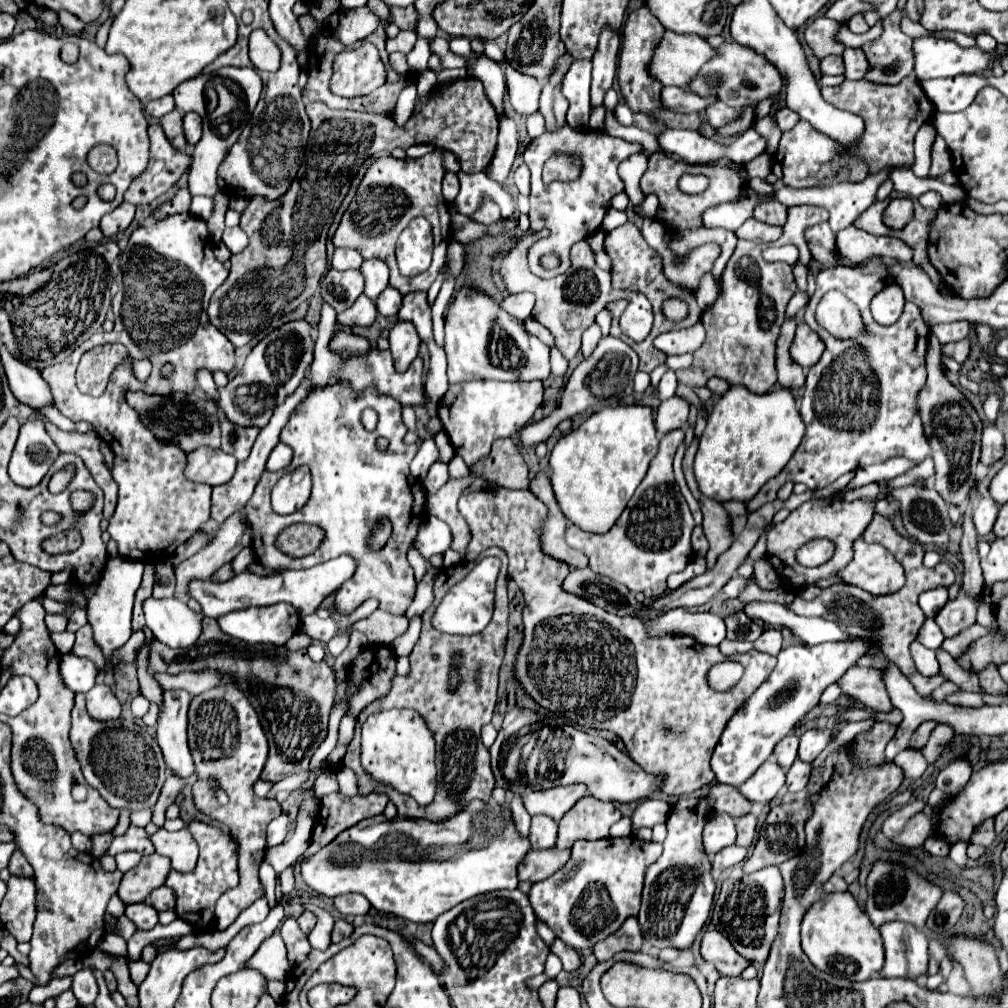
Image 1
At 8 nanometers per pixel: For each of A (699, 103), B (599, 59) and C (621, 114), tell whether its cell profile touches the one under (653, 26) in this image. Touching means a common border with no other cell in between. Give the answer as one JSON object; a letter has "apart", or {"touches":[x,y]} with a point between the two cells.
{"A":{"touches":[673,109]},"B":{"touches":[617,53]},"C":{"touches":[629,108]}}

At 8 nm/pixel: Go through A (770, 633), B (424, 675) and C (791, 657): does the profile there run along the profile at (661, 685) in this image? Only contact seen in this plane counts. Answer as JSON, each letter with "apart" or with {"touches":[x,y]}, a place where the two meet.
{"A":{"touches":[764,652]},"B":{"touches":[506,555]},"C":{"touches":[733,715]}}

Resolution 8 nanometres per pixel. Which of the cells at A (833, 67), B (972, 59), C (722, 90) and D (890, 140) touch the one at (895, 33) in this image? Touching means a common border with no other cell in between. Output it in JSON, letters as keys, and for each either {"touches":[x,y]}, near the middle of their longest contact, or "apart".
{"A":"apart","B":{"touches":[914,57]},"C":"apart","D":{"touches":[887,84]}}

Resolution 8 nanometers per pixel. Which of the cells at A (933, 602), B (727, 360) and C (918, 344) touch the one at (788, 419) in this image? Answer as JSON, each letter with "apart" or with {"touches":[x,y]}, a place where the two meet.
{"A":"apart","B":{"touches":[753,391]},"C":{"touches":[788,460]}}

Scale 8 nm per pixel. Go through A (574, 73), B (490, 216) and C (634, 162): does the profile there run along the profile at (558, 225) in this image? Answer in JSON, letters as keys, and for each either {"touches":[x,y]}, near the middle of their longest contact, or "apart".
{"A":{"touches":[574,128]},"B":"apart","C":{"touches":[619,163]}}

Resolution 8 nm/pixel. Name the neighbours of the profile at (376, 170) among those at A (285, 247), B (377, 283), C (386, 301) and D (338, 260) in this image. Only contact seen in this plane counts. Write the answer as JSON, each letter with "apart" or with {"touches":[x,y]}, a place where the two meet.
{"A":{"touches":[377,156]},"B":{"touches":[382,261]},"C":{"touches":[396,289]},"D":{"touches":[352,247]}}

